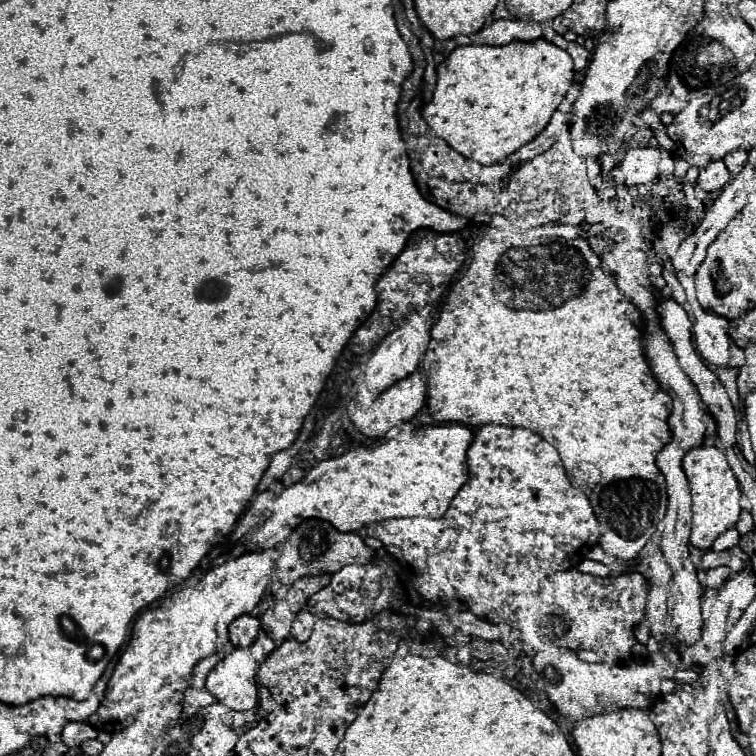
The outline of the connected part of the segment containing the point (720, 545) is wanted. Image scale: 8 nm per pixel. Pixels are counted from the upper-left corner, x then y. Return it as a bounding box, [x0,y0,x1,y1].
[713,527,739,551]

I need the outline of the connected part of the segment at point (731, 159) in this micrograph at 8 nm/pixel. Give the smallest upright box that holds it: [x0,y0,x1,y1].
[723,151,747,177]

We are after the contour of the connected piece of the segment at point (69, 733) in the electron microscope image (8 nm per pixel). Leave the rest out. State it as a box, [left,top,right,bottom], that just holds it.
[63,721,97,747]

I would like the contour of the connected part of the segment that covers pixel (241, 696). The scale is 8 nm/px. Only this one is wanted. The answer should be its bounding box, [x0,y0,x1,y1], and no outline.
[205,649,257,709]

